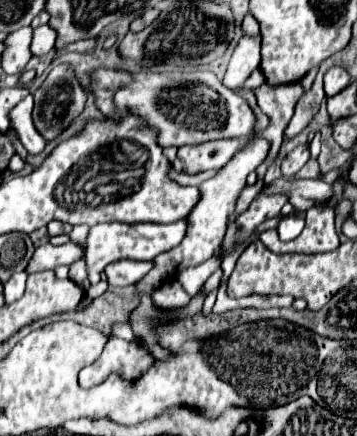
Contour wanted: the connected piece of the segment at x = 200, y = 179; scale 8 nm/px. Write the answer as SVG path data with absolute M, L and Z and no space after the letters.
M172 167L170 168L170 178L178 182L181 186L196 186L199 187L204 181L212 178L216 170L210 170L210 172L204 171L198 174L186 174L184 172L176 172Z

